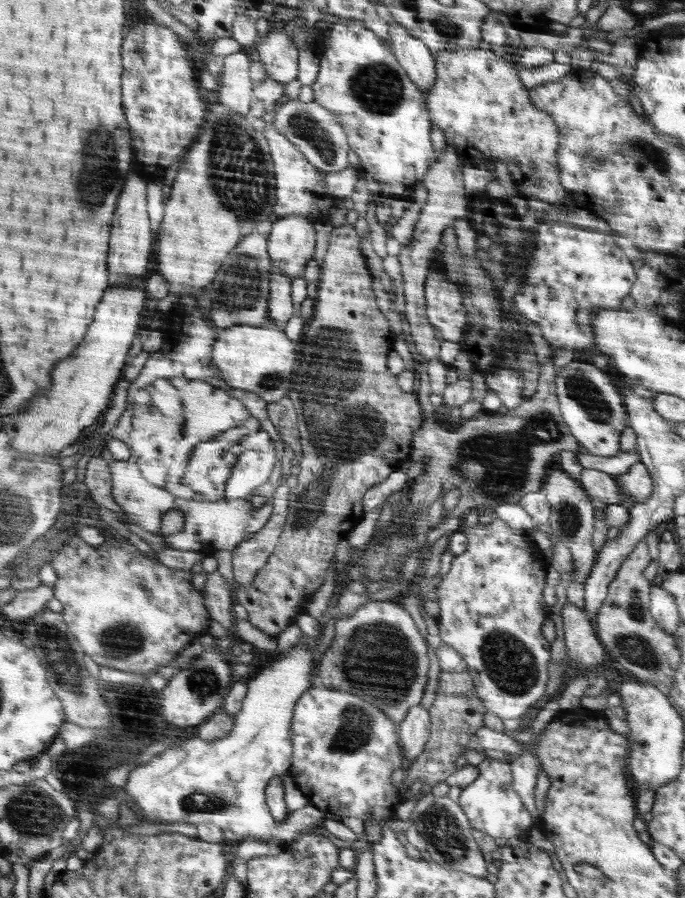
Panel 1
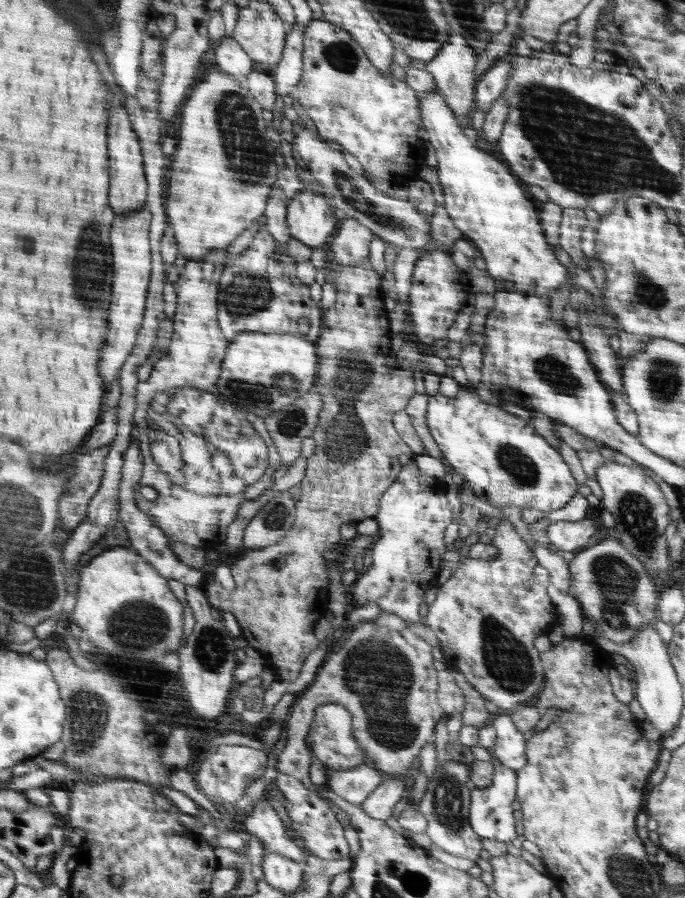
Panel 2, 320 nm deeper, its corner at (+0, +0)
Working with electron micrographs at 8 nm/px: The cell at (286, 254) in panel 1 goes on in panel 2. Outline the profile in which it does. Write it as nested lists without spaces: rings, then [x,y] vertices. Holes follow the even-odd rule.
[[[304,187],[289,199],[287,206],[287,223],[292,238],[312,248],[322,247],[336,228],[334,212],[328,208],[324,197],[320,192]]]

